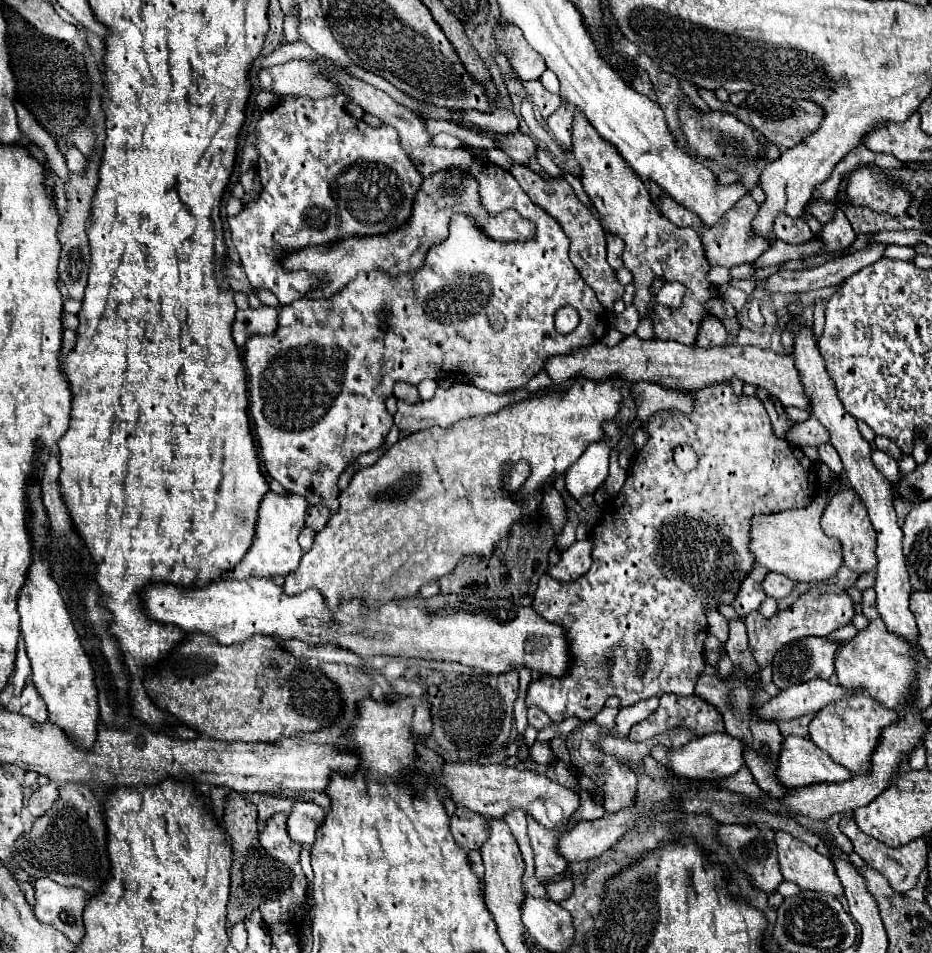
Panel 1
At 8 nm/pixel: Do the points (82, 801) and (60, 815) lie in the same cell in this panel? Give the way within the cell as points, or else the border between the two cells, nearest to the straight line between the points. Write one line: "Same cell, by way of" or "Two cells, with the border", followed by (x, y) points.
Same cell, by way of (69, 803)

